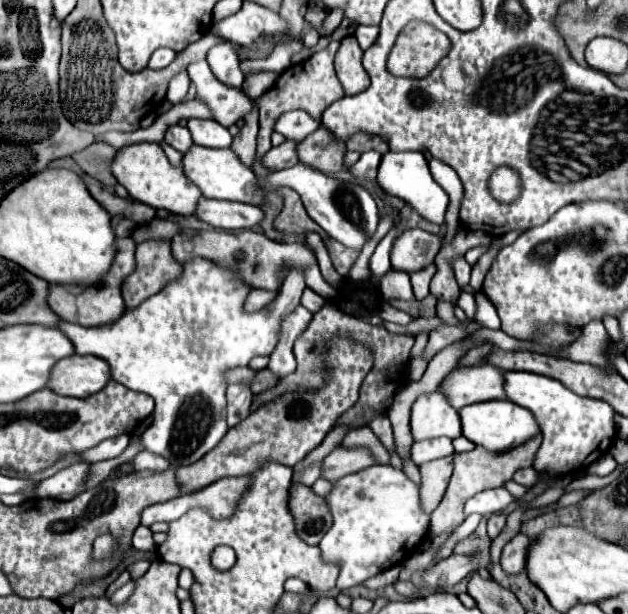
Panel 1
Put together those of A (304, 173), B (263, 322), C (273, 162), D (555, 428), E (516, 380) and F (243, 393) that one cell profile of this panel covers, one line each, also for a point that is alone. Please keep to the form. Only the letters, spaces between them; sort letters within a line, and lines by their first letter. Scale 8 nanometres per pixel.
A
B
C
D E
F

